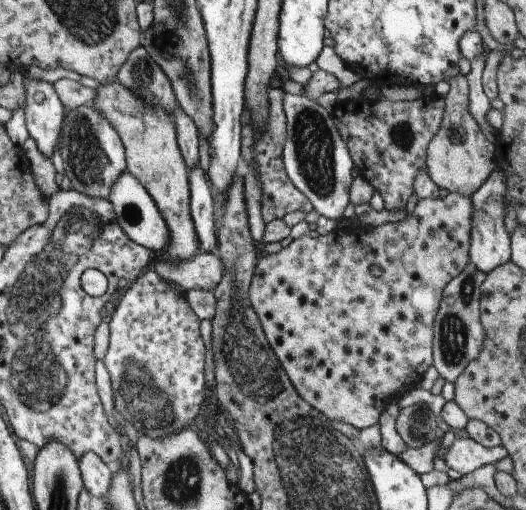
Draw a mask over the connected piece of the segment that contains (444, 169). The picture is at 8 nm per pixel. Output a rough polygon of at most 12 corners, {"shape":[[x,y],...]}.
{"shape":[[467,76],[452,77],[427,174],[471,197],[497,168],[469,111]]}

